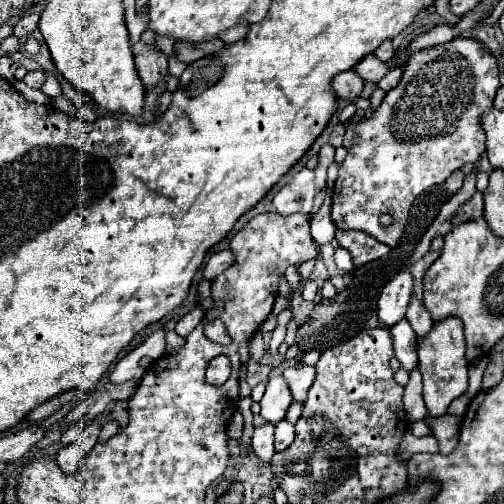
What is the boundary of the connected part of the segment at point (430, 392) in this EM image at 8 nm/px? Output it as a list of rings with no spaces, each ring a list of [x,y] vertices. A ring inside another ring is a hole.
[[[446,317],[440,323],[432,325],[434,329],[418,339],[418,355],[420,355],[420,371],[424,383],[424,403],[428,407],[430,417],[446,415],[448,405],[460,397],[468,389],[468,363],[464,357],[464,333],[462,321],[458,317]]]

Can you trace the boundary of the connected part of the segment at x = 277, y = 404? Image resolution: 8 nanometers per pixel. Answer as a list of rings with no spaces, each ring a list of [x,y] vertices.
[[[280,375],[270,377],[268,383],[266,383],[266,393],[264,393],[262,401],[260,401],[260,407],[262,407],[260,415],[268,423],[278,425],[284,419],[290,403],[292,403],[292,395],[290,395],[288,383],[284,381],[284,377],[280,377]]]

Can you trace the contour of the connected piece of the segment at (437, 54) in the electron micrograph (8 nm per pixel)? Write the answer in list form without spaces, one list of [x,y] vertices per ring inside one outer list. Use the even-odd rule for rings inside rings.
[[[456,37],[454,41],[450,43],[444,43],[444,45],[438,45],[438,47],[430,47],[430,49],[422,49],[420,53],[414,53],[408,61],[408,67],[402,75],[402,81],[398,83],[396,89],[388,91],[382,105],[372,113],[370,119],[366,121],[360,121],[360,123],[350,123],[348,129],[346,129],[346,135],[344,135],[344,147],[348,149],[348,157],[344,159],[344,163],[340,165],[340,173],[338,173],[338,179],[334,183],[334,197],[332,197],[332,221],[338,229],[360,229],[360,231],[366,231],[368,235],[376,237],[380,243],[388,245],[388,247],[394,247],[404,231],[404,225],[406,225],[406,219],[408,219],[408,211],[414,203],[414,199],[428,191],[430,187],[434,185],[440,185],[444,183],[456,169],[460,169],[464,163],[474,163],[480,159],[480,155],[484,153],[484,141],[486,141],[486,135],[484,135],[484,129],[480,127],[480,115],[488,109],[492,109],[492,101],[496,97],[496,91],[500,87],[500,67],[498,67],[498,59],[476,39],[468,39],[468,37]],[[380,215],[392,215],[392,225],[390,227],[384,227],[380,225]]]

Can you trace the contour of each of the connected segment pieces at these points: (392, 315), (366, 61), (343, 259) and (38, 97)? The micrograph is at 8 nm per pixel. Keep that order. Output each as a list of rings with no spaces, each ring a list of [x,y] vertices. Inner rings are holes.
[[[408,271],[398,273],[388,285],[384,285],[380,299],[378,299],[378,319],[386,325],[392,327],[396,321],[402,321],[408,309],[408,301],[412,297],[412,287],[414,279]]]
[[[374,55],[364,57],[354,69],[356,69],[356,73],[360,73],[360,77],[364,77],[364,81],[368,81],[368,83],[378,83],[378,81],[388,73],[386,63],[382,63],[382,61],[376,59]]]
[[[339,247],[335,251],[335,262],[337,267],[346,273],[350,273],[355,269],[352,256],[349,251],[346,251],[346,249],[342,247]]]
[[[14,81],[14,87],[32,103],[48,103],[48,97],[40,89],[30,89],[24,81]]]

